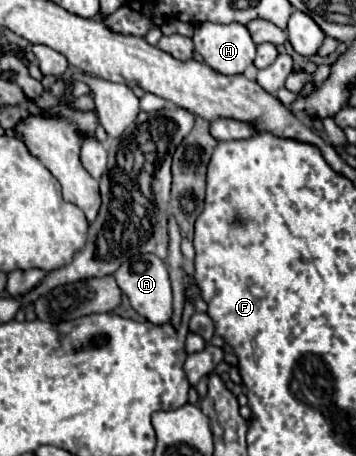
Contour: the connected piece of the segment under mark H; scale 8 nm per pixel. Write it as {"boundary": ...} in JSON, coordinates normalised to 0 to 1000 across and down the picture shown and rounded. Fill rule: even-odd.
{"boundary":[[[562,53],[539,92],[573,136],[635,167],[685,162],[719,123],[719,96],[680,53]]]}

